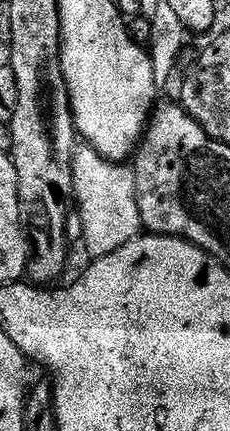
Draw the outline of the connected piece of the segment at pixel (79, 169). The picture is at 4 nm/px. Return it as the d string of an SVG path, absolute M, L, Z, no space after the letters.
M90 146L77 148L73 165L74 201L80 205L84 245L91 260L98 260L141 234L143 224L135 199L133 172L109 162Z

